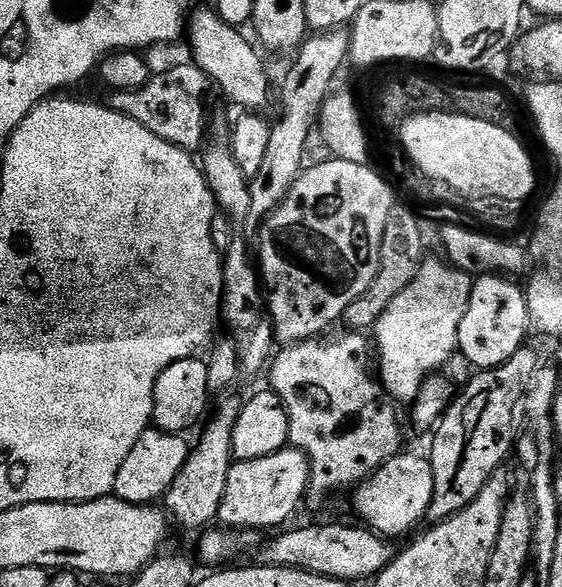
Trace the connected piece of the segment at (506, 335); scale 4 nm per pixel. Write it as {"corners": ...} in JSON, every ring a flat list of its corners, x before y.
{"corners":[[479,274,474,277,471,293,469,294,469,306,465,310,465,318,461,318,459,327,458,351,472,364,472,369,496,368,498,364,504,364,517,350,524,347,527,332,532,331,531,319,529,318,529,306,527,294,522,287,514,284,514,279,503,274]]}

